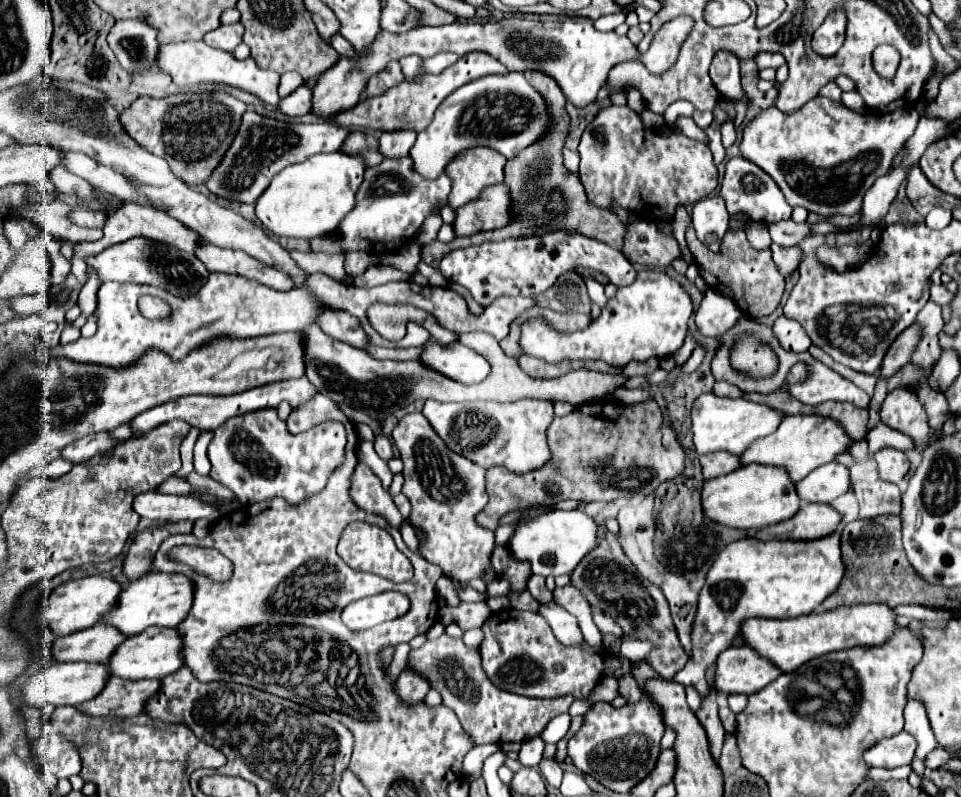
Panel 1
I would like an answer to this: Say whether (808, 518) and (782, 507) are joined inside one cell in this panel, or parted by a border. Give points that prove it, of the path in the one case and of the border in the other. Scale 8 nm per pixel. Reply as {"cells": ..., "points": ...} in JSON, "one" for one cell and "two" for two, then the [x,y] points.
{"cells":"two","points":[[760,530],[769,525],[775,525],[775,523],[782,523],[787,521],[787,519],[794,518],[802,507],[802,502]]}

